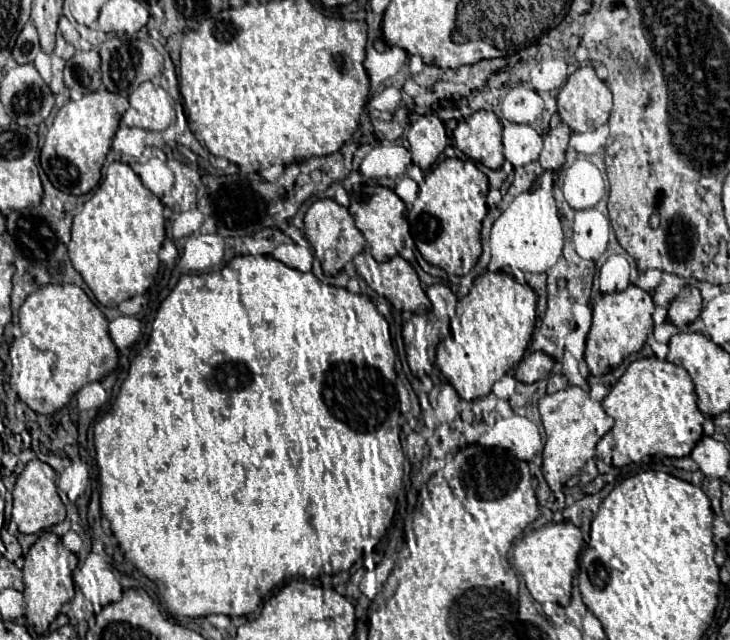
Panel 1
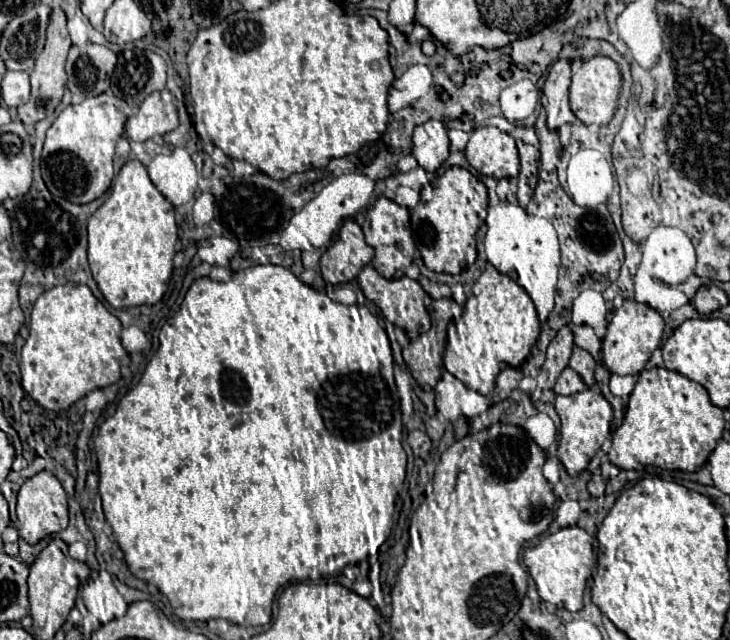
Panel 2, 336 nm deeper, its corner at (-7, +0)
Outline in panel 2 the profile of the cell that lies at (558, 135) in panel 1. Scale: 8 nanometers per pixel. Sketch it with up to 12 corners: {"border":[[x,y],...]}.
{"border":[[556,61],[544,83],[550,131],[576,117],[568,105],[570,63]]}

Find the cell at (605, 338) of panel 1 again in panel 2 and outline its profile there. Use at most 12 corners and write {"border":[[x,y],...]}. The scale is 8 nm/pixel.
{"border":[[626,299],[602,339],[604,367],[640,373],[664,319]]}

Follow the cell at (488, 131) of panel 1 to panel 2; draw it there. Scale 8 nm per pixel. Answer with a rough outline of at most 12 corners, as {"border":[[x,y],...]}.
{"border":[[476,127],[464,153],[494,179],[520,171],[514,139]]}

